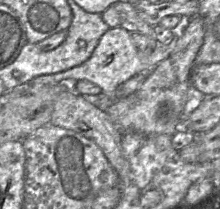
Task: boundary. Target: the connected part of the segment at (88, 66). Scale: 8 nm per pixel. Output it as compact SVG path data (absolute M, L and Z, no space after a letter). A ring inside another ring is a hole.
M121 26L109 28L100 38L91 57L76 67L71 69L47 75L40 75L29 82L30 86L55 85L61 80L75 79L77 81L86 79L98 85L102 92L110 98L116 97L118 86L140 72L150 72L157 64L166 59L175 49L180 37L180 30L174 31L173 38L163 44L156 44L156 47L150 54L139 52L131 39L131 33Z

